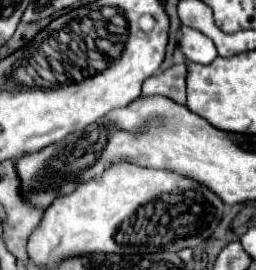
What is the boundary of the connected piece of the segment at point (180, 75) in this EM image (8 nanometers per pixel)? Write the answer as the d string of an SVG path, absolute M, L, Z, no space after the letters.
M173 64L165 72L147 78L141 96L165 96L175 100L177 104L185 104L185 74L185 64Z

